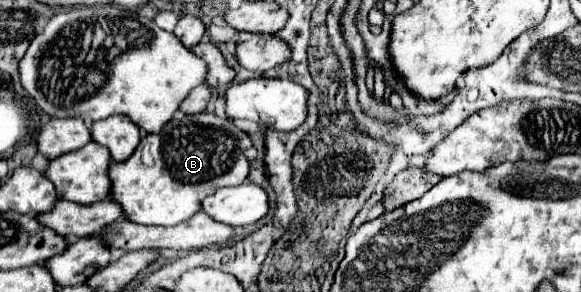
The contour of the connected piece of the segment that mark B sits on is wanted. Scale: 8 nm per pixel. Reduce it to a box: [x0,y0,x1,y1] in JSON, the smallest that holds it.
[109,114,249,226]

